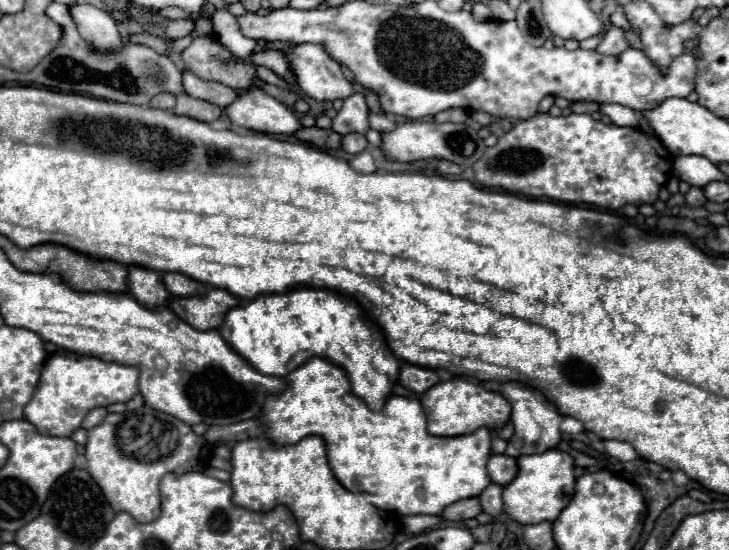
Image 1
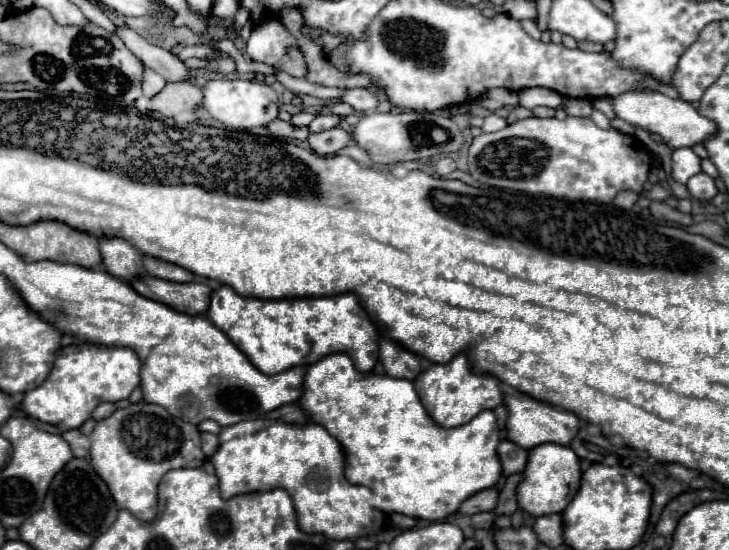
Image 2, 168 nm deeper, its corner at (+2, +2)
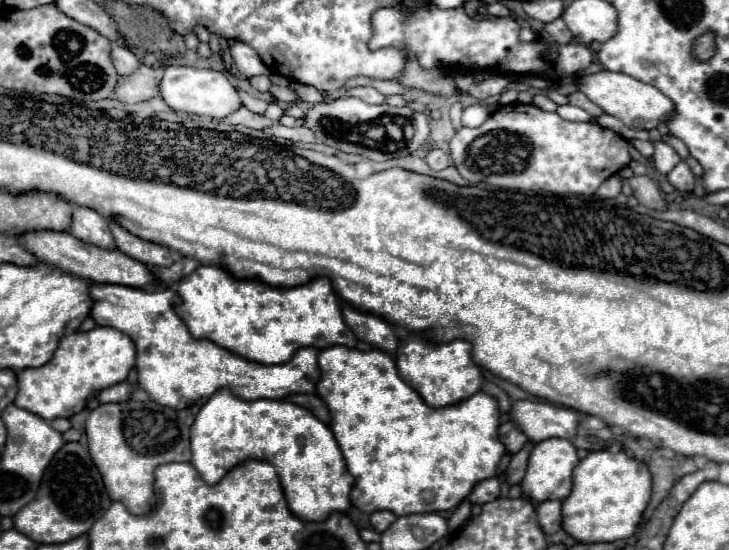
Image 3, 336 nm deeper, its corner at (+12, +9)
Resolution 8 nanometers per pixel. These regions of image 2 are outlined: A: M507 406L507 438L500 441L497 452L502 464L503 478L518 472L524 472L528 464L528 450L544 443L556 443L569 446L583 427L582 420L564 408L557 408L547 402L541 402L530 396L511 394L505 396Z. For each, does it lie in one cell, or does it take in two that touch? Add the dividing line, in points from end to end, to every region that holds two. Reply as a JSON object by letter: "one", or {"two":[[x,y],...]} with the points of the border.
{"A":{"two":[[506,438],[517,444],[527,450]]}}

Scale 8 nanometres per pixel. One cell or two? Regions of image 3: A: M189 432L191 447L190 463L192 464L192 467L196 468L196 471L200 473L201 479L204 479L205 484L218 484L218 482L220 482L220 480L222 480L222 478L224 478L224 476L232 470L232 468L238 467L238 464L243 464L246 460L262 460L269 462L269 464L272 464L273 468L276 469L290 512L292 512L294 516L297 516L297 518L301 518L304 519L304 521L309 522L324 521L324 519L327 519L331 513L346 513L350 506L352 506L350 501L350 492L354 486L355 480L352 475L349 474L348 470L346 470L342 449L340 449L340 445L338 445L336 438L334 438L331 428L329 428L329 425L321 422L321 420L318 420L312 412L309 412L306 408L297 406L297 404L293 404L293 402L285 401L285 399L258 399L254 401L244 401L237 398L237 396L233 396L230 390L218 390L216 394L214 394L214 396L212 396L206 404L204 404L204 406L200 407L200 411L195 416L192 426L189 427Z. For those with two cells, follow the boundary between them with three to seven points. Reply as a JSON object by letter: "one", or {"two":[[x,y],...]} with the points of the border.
{"A":"one"}

